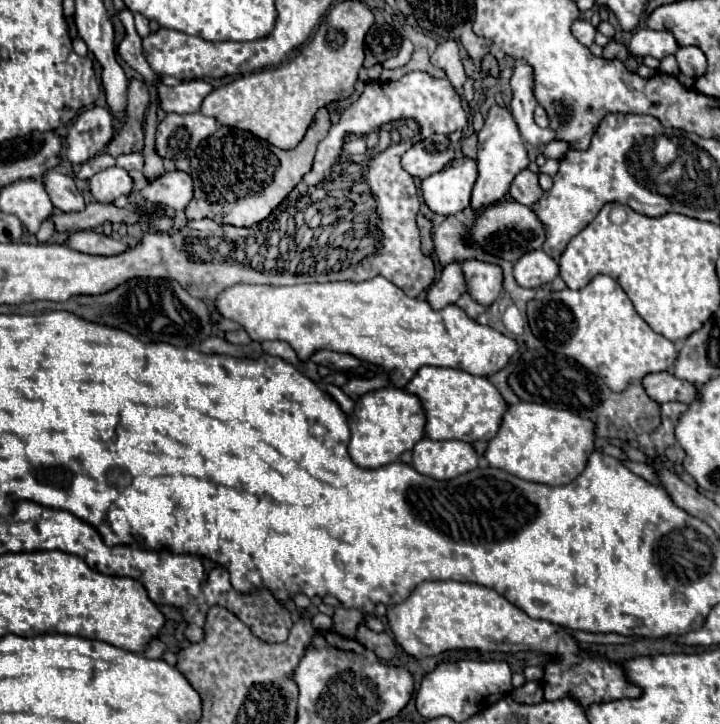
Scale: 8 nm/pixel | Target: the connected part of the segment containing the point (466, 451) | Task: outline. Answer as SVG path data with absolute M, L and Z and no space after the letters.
M424 437L414 449L414 469L434 479L454 479L478 467L478 453L464 441L434 441Z

